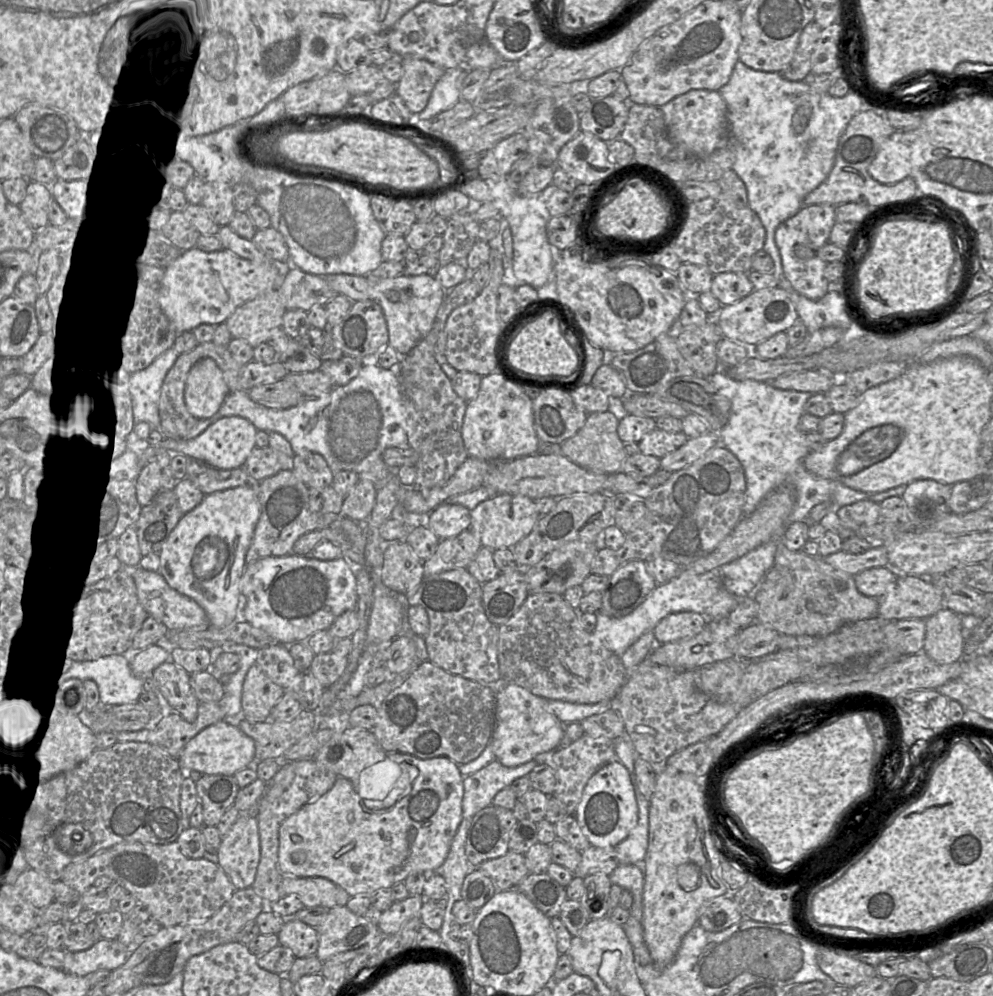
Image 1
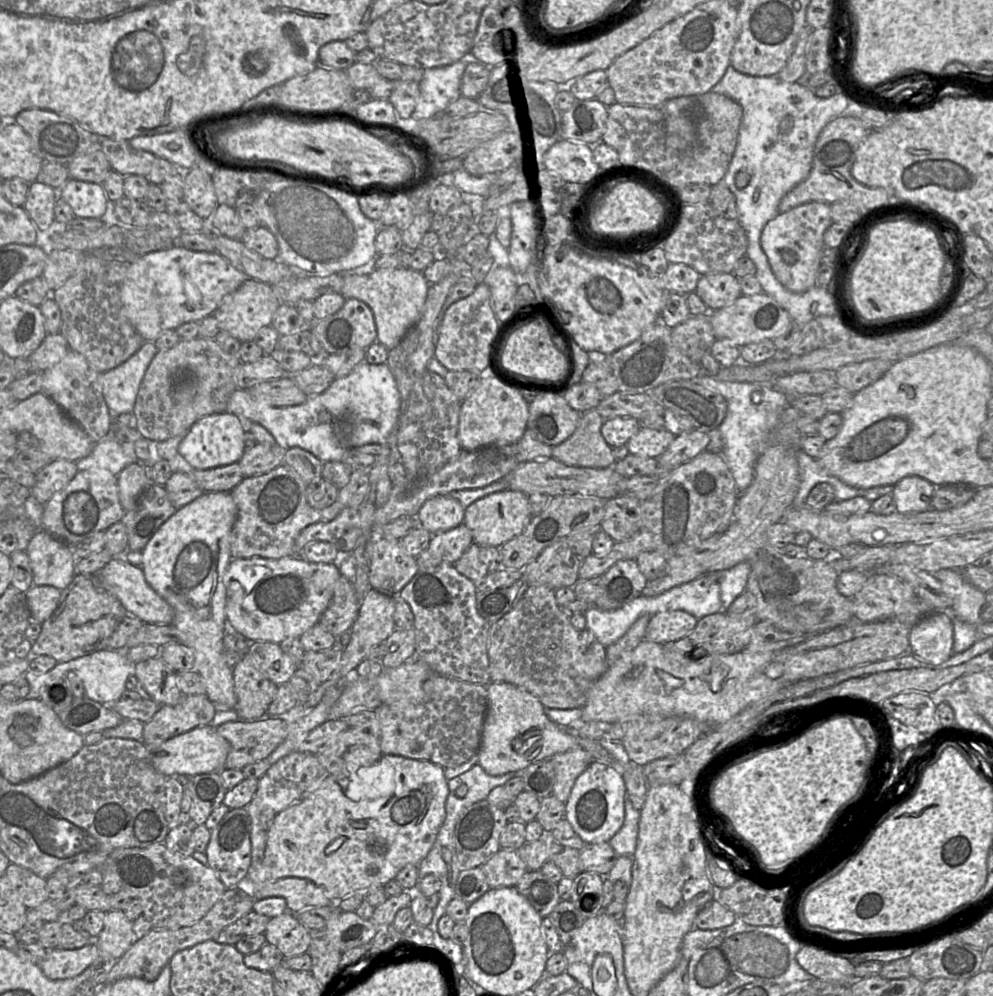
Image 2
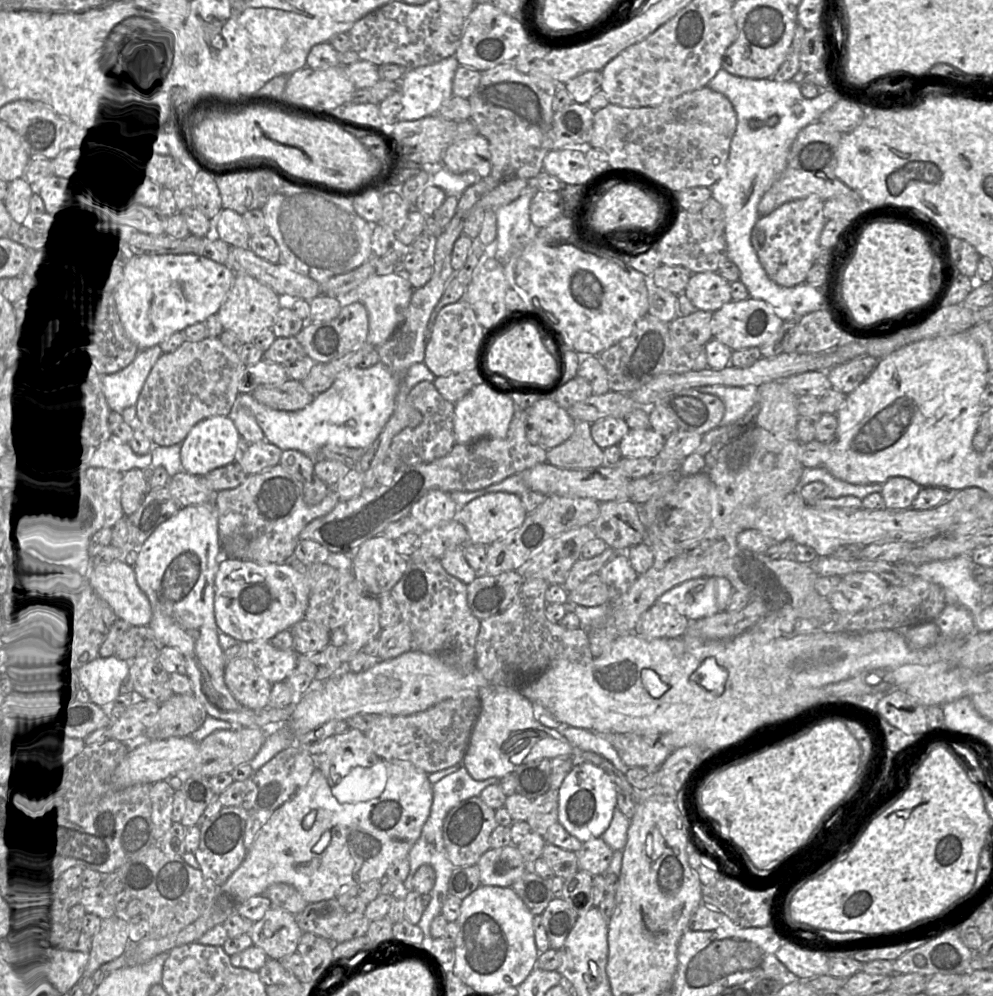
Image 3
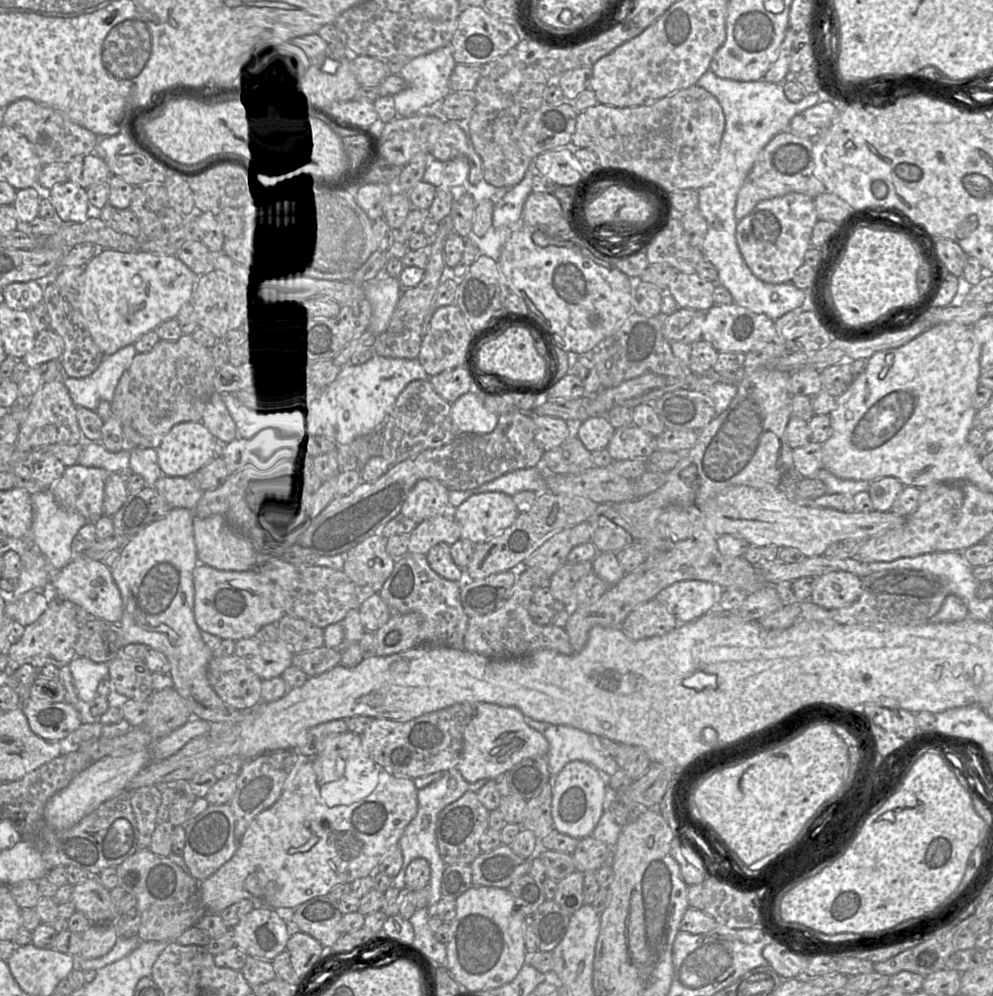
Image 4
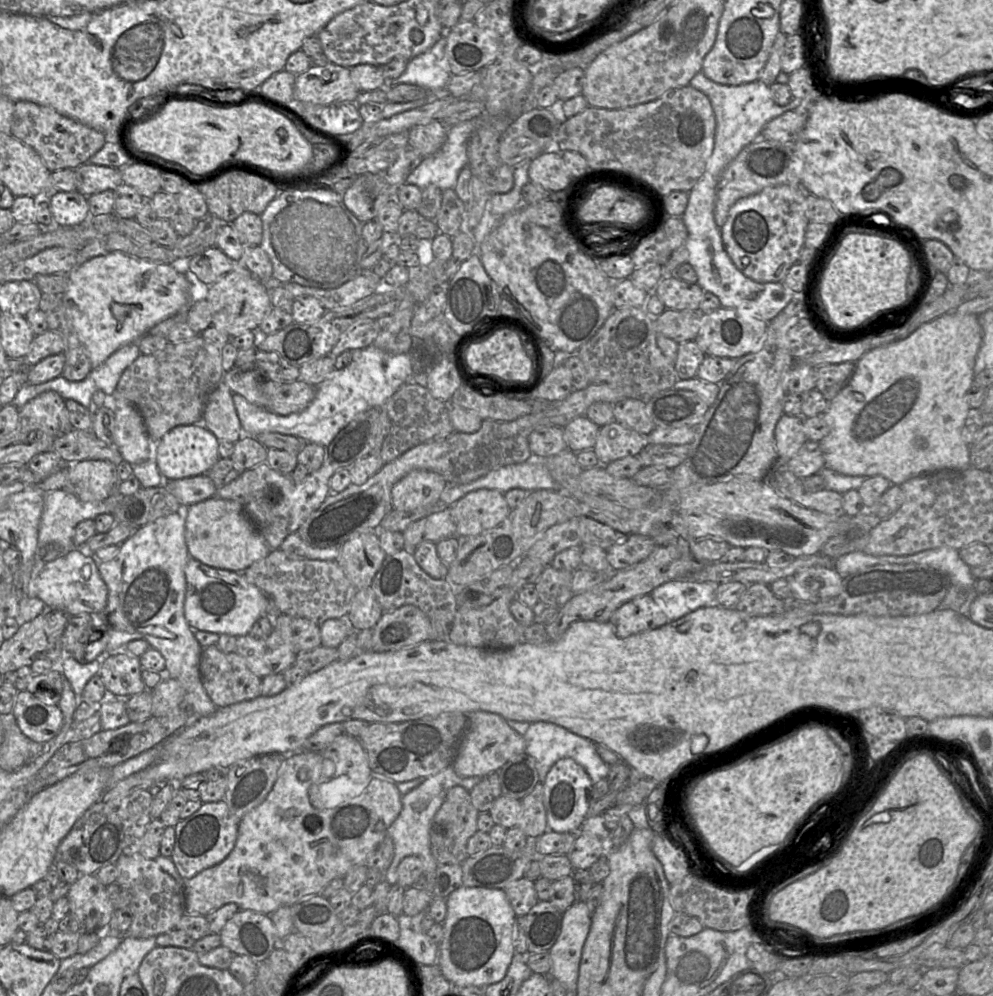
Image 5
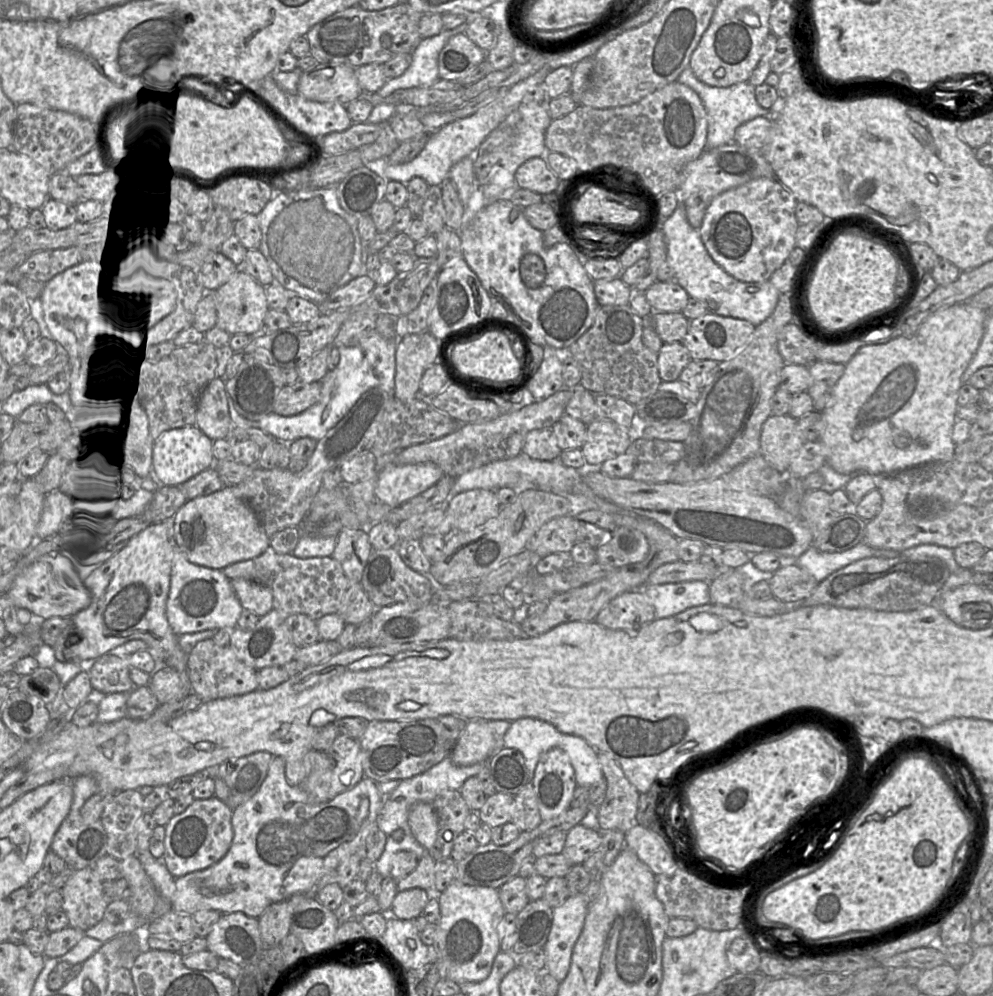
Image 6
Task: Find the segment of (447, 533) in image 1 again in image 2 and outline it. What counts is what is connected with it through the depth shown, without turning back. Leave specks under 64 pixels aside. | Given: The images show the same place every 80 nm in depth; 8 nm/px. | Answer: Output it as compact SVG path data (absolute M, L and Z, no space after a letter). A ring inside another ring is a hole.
M449 495L428 499L418 511L417 524L432 535L455 528L464 521L465 508Z

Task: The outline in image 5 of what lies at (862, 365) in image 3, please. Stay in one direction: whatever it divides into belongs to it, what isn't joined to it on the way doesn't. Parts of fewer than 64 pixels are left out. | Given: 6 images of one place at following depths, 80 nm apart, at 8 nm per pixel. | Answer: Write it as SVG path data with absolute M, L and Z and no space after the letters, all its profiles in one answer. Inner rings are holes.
M843 362L815 368L815 389L830 402L846 384L854 367L853 362Z

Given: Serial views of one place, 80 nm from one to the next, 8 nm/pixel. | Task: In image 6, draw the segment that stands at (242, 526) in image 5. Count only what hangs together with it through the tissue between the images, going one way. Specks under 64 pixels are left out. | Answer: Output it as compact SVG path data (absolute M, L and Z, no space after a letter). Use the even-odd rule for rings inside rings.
M224 486L210 495L188 499L175 514L173 531L177 548L189 562L221 571L264 553L269 548L271 537L243 496L237 496L235 486Z

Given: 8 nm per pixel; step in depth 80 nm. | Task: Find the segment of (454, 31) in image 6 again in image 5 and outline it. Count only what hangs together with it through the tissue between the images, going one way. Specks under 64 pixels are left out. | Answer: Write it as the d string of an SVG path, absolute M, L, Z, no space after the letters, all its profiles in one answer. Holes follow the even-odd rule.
M446 36L438 40L427 52L408 60L398 83L424 86L430 91L446 91L451 77L446 59Z

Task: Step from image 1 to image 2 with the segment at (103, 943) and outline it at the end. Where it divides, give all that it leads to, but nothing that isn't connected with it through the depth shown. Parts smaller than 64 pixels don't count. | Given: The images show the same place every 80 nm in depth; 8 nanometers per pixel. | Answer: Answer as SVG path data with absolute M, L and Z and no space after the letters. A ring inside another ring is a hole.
M94 940L78 949L48 950L46 957L38 964L50 980L74 978L92 965L99 964L99 950Z

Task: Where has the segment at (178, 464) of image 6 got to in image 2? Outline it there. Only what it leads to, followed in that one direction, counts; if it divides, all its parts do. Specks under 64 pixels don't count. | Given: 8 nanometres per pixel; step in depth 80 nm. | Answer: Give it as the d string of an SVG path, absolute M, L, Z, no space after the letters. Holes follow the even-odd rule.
M231 413L205 416L195 422L178 446L180 460L191 469L205 470L238 463L245 452L245 421Z

